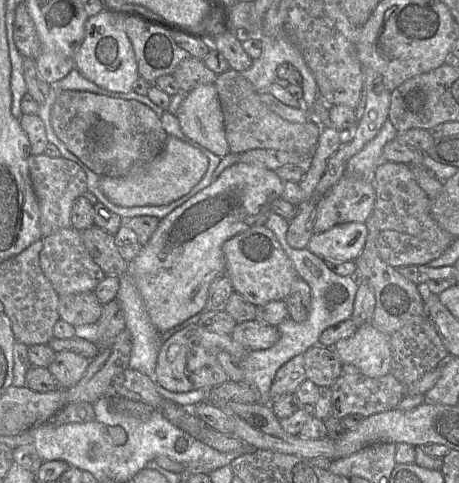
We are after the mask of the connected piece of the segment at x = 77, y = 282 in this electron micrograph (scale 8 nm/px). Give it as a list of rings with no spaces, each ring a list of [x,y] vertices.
[[[73,227],[60,229],[43,238],[43,242],[39,259],[40,266],[59,296],[94,291],[106,276],[85,248],[81,232]]]

